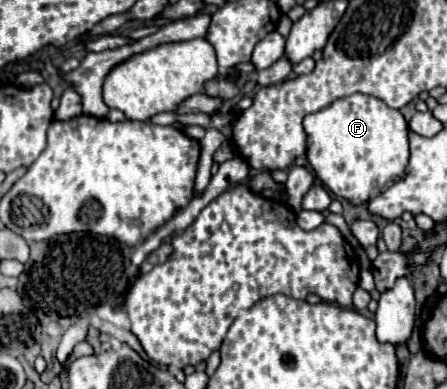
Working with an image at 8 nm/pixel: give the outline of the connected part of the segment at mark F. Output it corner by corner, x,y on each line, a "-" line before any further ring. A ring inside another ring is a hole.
354,93
312,113
304,119
308,133
308,161
316,177
336,195
354,205
368,203
392,183
408,165
408,123
398,109
386,107
382,99

